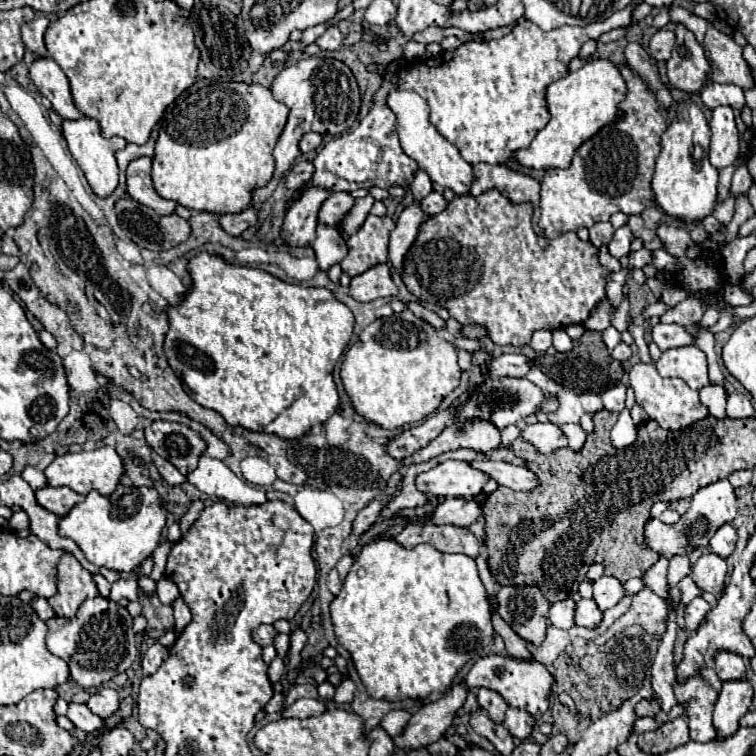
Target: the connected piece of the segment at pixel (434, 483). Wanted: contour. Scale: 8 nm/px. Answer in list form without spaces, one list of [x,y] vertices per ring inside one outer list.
[[[444,461],[416,477],[416,489],[428,497],[474,497],[488,481],[486,473],[470,469],[466,461]]]

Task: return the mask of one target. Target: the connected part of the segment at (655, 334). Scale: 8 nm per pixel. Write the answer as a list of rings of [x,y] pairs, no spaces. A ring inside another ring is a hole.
[[[658,323],[652,327],[652,341],[660,347],[660,351],[672,349],[672,347],[682,347],[682,345],[692,345],[692,335],[686,333],[682,325],[664,325]]]

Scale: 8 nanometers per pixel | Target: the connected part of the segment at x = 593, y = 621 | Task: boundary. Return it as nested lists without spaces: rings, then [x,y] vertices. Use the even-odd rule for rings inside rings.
[[[578,599],[574,621],[576,625],[582,625],[582,627],[596,627],[602,621],[602,611],[594,603],[594,599]]]

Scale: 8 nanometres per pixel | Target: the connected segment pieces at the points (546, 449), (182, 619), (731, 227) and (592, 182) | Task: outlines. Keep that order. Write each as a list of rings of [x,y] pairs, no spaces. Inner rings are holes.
[[[536,423],[522,429],[522,439],[532,443],[538,453],[554,453],[568,445],[566,435],[554,423]]]
[[[182,597],[172,605],[172,609],[174,609],[174,619],[176,619],[176,623],[174,623],[174,633],[180,635],[180,633],[190,625],[192,615],[190,615],[188,605],[182,601]]]
[[[739,195],[735,201],[734,219],[728,223],[728,231],[726,231],[726,243],[730,243],[736,235],[738,235],[738,227],[750,219],[754,215],[754,209],[746,196]]]
[[[626,65],[620,67],[620,73],[626,81],[628,91],[618,105],[620,109],[618,121],[602,127],[592,139],[582,143],[576,149],[572,165],[568,169],[546,169],[540,189],[540,219],[538,219],[538,225],[544,229],[546,237],[556,237],[558,233],[576,231],[580,227],[590,229],[598,221],[608,221],[610,215],[618,211],[626,215],[642,215],[642,211],[654,205],[654,191],[650,187],[650,181],[654,175],[654,161],[658,155],[660,135],[666,131],[666,119],[656,101],[656,93],[648,87],[648,81],[644,81]]]

